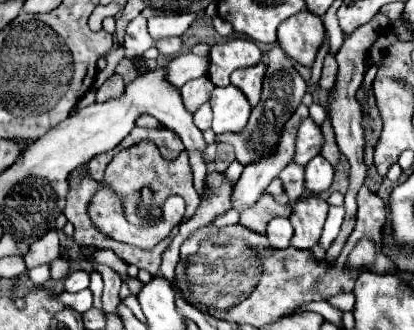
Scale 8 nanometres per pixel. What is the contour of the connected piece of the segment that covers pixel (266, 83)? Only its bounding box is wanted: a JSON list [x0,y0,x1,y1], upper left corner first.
[217,46,307,166]

